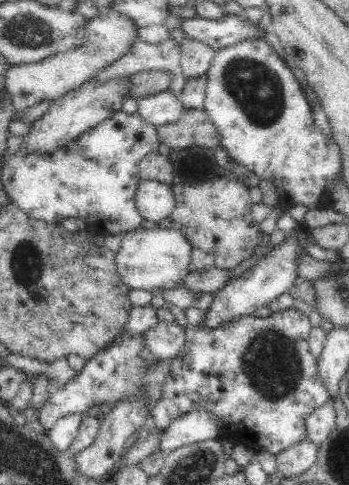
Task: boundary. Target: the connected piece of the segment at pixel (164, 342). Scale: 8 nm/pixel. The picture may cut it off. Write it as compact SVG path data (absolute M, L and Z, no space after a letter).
M160 321L154 330L144 333L147 351L144 358L148 364L153 364L158 358L174 359L185 345L185 330L175 321L174 324L168 324Z

